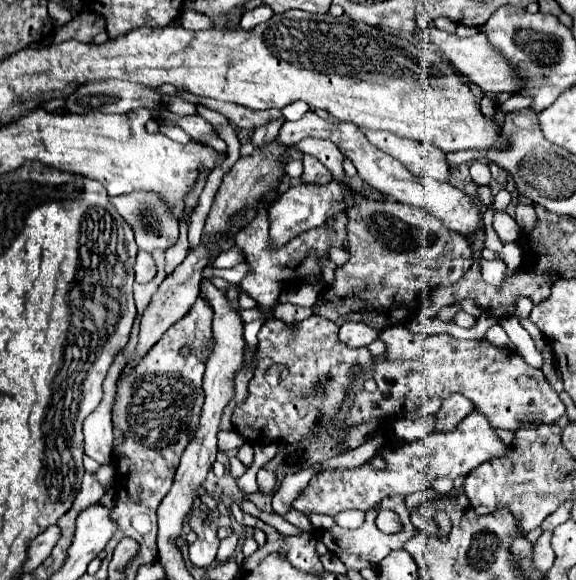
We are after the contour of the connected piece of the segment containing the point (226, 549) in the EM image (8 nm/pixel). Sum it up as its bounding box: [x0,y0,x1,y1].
[216,533,238,562]

